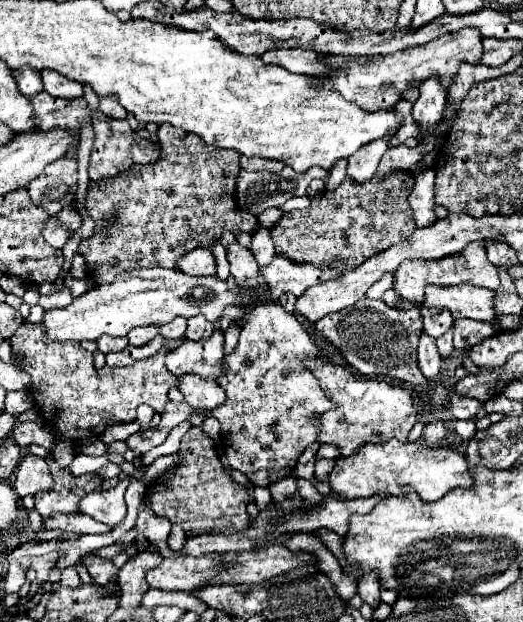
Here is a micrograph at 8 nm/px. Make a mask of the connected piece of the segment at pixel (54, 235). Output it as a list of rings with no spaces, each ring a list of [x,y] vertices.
[[[51,219],[51,221],[45,225],[45,229],[43,229],[45,241],[47,241],[49,245],[53,245],[53,247],[63,247],[63,245],[67,243],[67,239],[71,239],[71,235],[73,235],[73,231],[61,227],[55,219]]]

